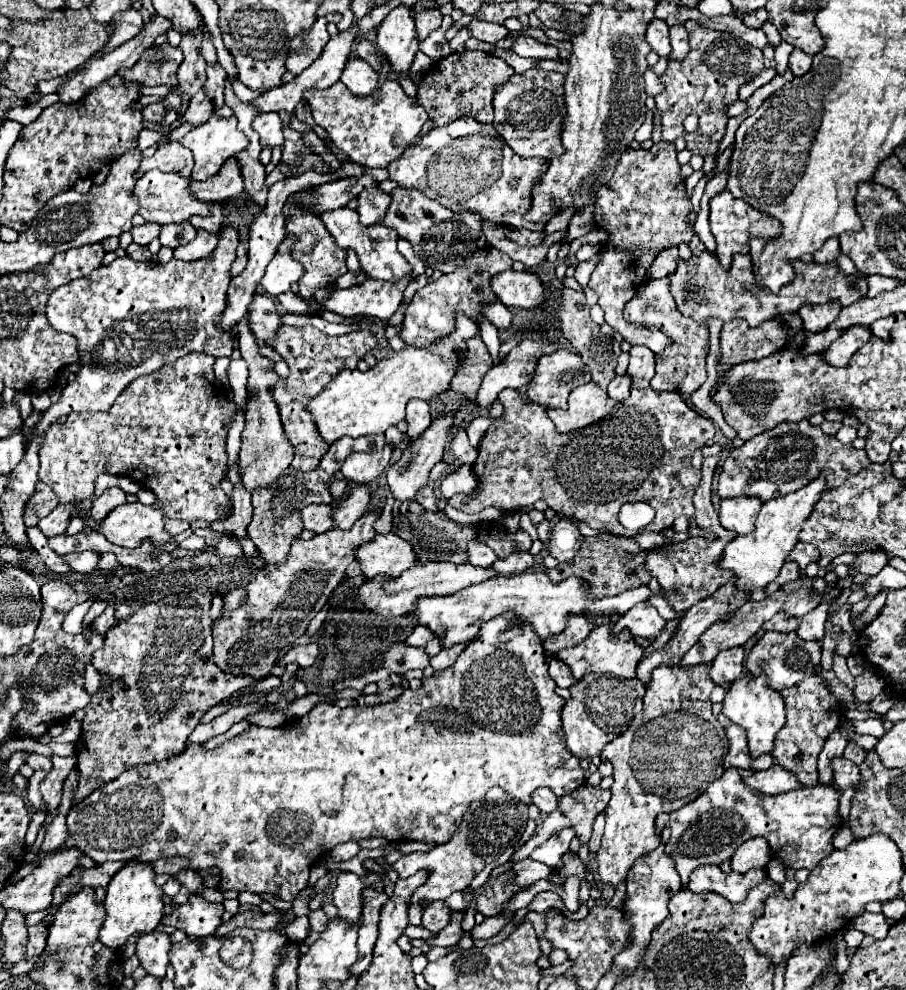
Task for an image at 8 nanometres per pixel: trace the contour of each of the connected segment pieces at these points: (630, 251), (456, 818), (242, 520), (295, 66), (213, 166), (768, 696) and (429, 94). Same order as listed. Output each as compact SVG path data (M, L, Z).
M657 142L649 150L625 150L615 168L613 178L599 188L595 204L595 224L609 232L609 240L601 250L601 260L591 274L589 288L597 292L599 306L605 312L605 322L613 326L629 344L643 344L659 354L669 338L657 328L633 326L623 320L623 306L635 296L637 288L647 280L645 272L655 256L669 246L679 246L693 238L693 228L687 226L691 202L681 184L679 162L673 142Z
M495 616L481 626L481 636L467 644L461 652L457 662L445 670L433 672L433 676L423 678L421 688L411 690L405 688L401 696L389 700L385 704L375 706L331 706L331 704L315 704L309 714L297 720L287 720L277 728L263 728L251 726L247 732L223 742L221 746L207 750L203 744L189 744L181 754L171 756L169 760L161 760L157 764L143 764L137 768L125 770L117 780L109 784L101 784L95 792L91 792L81 804L71 806L67 814L67 830L69 836L75 840L75 846L81 848L95 864L105 864L111 860L141 860L141 862L155 862L159 858L173 858L183 856L189 860L189 868L195 872L207 870L217 866L219 868L219 888L235 888L239 892L249 890L255 894L271 894L281 900L293 900L297 892L307 886L311 866L315 860L323 860L327 852L331 852L337 844L343 842L359 842L363 838L387 838L391 842L403 840L417 840L417 842L433 842L443 844L451 838L461 822L465 810L471 802L481 800L491 786L499 786L517 800L531 804L533 792L541 786L551 788L557 796L565 796L571 790L579 788L585 782L585 772L579 766L579 758L575 758L565 744L565 734L561 730L561 708L565 700L557 696L555 682L547 674L547 658L541 646L541 638L529 628L529 624L513 624L509 628L509 620L513 616Z
M235 462L235 466L229 472L229 478L233 482L233 510L229 514L229 518L225 520L215 520L209 524L209 528L213 532L223 532L223 530L231 530L240 542L243 551L248 557L257 557L258 550L249 534L247 534L247 526L251 522L251 512L253 512L253 504L251 504L251 496L249 492L245 492L239 486L239 462Z
M317 18L313 28L301 36L295 36L291 40L291 50L287 58L287 70L293 74L301 74L307 66L313 64L313 60L321 54L325 48L329 34L327 34L327 22L325 18Z
M217 114L211 116L205 124L193 128L183 140L195 156L193 180L209 180L213 178L227 158L249 146L249 138L237 128L237 118L221 118Z
M747 672L743 678L735 680L723 700L723 712L729 720L733 720L737 726L745 728L747 738L749 738L749 750L751 756L757 758L761 754L771 754L773 752L773 740L775 734L783 728L785 724L785 704L783 698L779 696L777 690L769 688L765 674L763 676L753 676L751 672Z
M463 50L461 54L453 52L447 58L435 62L423 74L417 90L417 102L423 104L435 128L447 126L461 116L473 116L477 122L487 124L493 122L493 90L497 90L499 84L505 84L505 80L509 80L513 74L515 70L495 54L479 50Z

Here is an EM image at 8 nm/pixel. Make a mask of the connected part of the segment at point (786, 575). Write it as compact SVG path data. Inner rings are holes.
M787 560L785 564L783 564L783 568L781 568L781 572L779 572L779 576L771 582L771 584L767 584L765 586L765 594L767 596L771 596L781 584L785 584L785 582L789 582L789 580L795 580L797 578L797 562L793 562L793 560Z

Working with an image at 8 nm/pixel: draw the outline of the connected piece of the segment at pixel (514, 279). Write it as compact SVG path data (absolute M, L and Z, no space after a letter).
M505 270L491 280L491 288L499 302L505 306L517 306L517 308L537 308L543 302L545 288L537 274L533 272L515 272Z

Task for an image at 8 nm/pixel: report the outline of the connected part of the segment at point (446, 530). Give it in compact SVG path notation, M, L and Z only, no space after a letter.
M425 512L423 516L399 516L399 524L397 528L391 528L395 534L399 534L401 538L409 540L413 544L413 548L419 554L419 562L455 562L455 564L463 564L467 560L467 542L469 540L479 540L485 542L487 546L491 546L495 550L495 554L505 560L511 552L513 552L513 542L517 542L517 546L521 550L529 550L531 548L531 536L525 530L517 530L515 534L505 534L505 538L497 536L497 528L493 528L493 524L485 524L479 530L475 530L473 526L459 526L455 522L451 522L443 512L441 514L433 514L433 512Z

